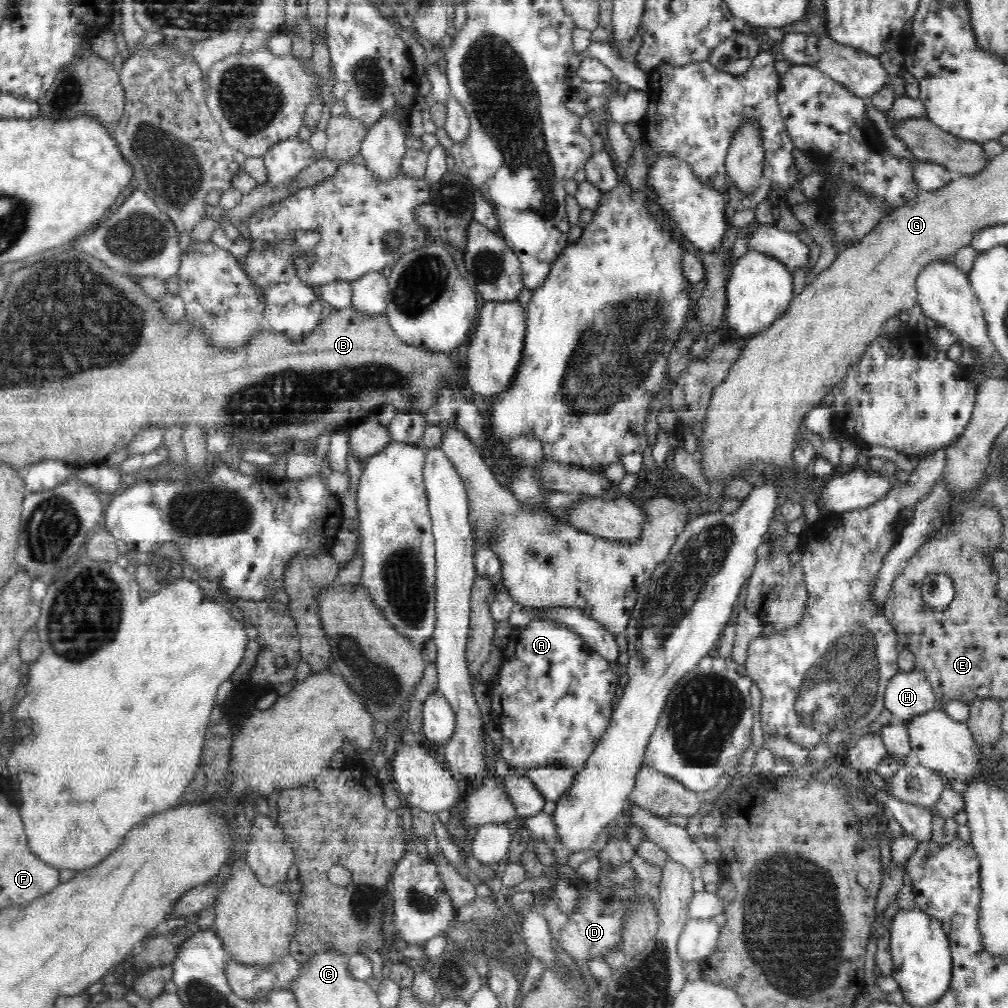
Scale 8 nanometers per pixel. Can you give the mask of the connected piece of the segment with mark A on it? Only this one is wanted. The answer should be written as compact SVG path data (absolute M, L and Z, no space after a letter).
M532 619L524 628L514 627L509 641L502 649L502 653L502 670L499 670L500 678L498 678L498 682L494 686L491 686L491 683L488 684L488 694L492 701L492 718L498 720L503 735L501 755L504 757L505 763L514 770L518 768L528 770L548 766L569 766L572 769L579 770L579 772L582 771L590 754L593 752L593 748L597 746L601 737L605 734L605 730L609 727L613 716L612 699L614 690L610 690L610 684L612 684L612 680L618 680L618 678L616 678L616 672L610 668L610 661L600 656L600 653L596 652L578 632L563 624L563 621Z

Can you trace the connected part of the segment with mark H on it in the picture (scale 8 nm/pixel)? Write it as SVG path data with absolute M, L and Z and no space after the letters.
M915 668L908 672L899 670L885 690L885 708L895 720L904 723L932 711L936 700L932 685Z

